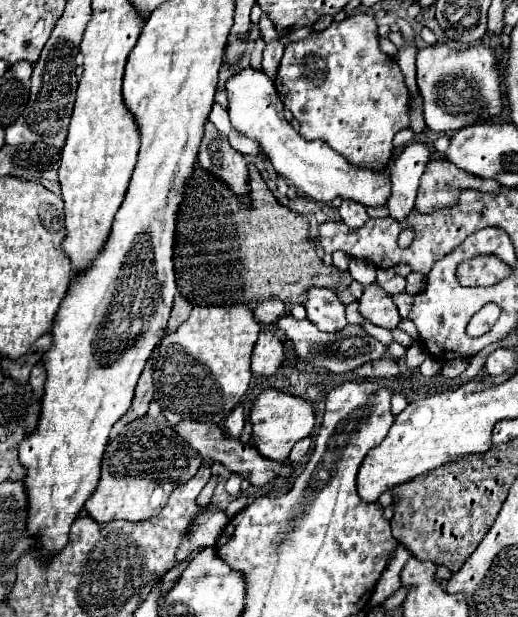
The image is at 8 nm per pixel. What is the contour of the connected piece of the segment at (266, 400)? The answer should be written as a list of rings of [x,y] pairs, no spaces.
[[[273,388],[261,392],[255,398],[249,418],[253,424],[251,436],[255,442],[255,448],[259,450],[261,456],[271,458],[275,462],[287,462],[287,456],[289,456],[291,448],[295,446],[295,442],[311,436],[311,432],[315,428],[315,410],[307,400],[303,400],[299,396],[285,394],[281,390],[273,390]]]

